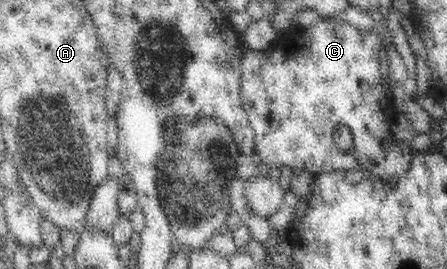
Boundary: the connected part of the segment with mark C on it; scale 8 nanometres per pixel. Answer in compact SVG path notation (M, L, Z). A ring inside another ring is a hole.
M320 18L316 23L304 29L304 35L302 35L302 51L274 51L268 50L268 52L245 50L244 58L241 61L241 85L242 85L242 104L244 104L244 110L248 112L248 118L250 119L250 126L254 130L256 135L256 154L260 156L262 162L268 166L268 168L282 168L288 166L294 173L308 172L313 176L320 175L322 172L338 172L343 170L366 168L370 169L370 172L374 172L374 176L378 177L396 177L406 169L410 164L411 157L415 153L414 149L411 149L406 141L397 141L394 139L394 135L391 131L391 126L395 119L392 118L394 111L392 111L392 105L390 105L390 99L388 99L388 91L386 91L385 82L387 75L385 74L385 67L381 58L380 41L376 34L372 32L364 32L359 30L354 24L333 18ZM341 126L348 126L352 132L354 132L354 140L356 145L349 151L350 153L343 153L342 150L338 150L334 144L334 131L335 128Z

